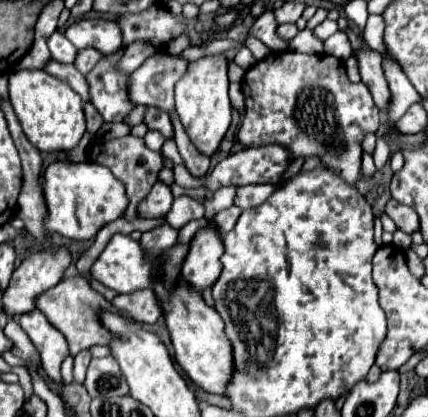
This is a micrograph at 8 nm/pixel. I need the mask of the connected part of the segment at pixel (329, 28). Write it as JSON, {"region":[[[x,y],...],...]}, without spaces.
{"region":[[[322,21],[318,27],[314,27],[314,37],[320,39],[320,41],[326,41],[330,35],[334,35],[338,31],[338,23],[336,21]]]}

